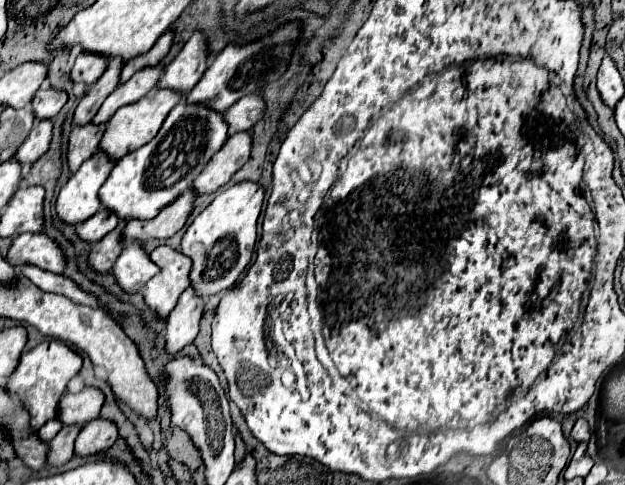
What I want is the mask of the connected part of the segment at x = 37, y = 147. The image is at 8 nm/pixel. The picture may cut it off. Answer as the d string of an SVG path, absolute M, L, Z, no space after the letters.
M51 119L35 121L33 131L29 133L29 137L25 139L25 143L17 151L17 159L21 163L37 161L41 155L45 155L49 151L51 137L53 137L53 121Z

